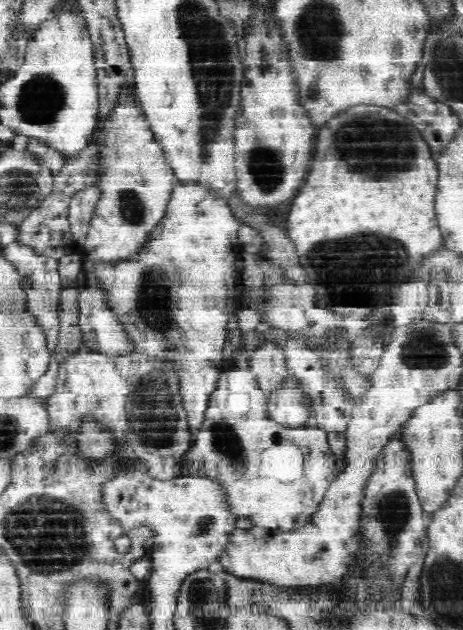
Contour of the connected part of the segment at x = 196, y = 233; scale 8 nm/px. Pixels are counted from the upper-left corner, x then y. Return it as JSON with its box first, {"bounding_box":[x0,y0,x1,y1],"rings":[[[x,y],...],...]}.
{"bounding_box":[92,183,243,441],"rings":[[[177,183],[174,195],[167,206],[166,216],[154,231],[154,240],[150,241],[150,248],[141,256],[125,263],[92,266],[100,278],[100,285],[110,293],[111,306],[119,313],[126,314],[130,333],[133,333],[134,340],[138,342],[136,351],[168,359],[174,364],[191,441],[203,427],[211,394],[218,388],[219,380],[228,368],[228,363],[223,360],[223,347],[229,315],[243,309],[242,290],[235,283],[235,276],[231,271],[233,259],[229,252],[232,248],[241,250],[238,245],[240,224],[227,207],[227,201],[216,201],[207,188],[195,183]]]}

